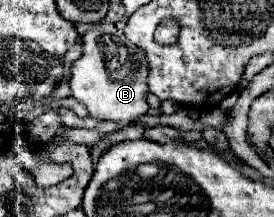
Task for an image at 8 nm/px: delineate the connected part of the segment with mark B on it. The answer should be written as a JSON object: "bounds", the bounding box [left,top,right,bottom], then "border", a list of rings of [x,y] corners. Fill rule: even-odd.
{"bounds":[71,22,149,126],"border":[[[101,22],[89,26],[81,36],[83,56],[75,60],[71,70],[71,94],[81,102],[89,116],[97,122],[113,122],[117,126],[135,126],[149,112],[147,104],[147,58],[123,34],[123,22]]]}

